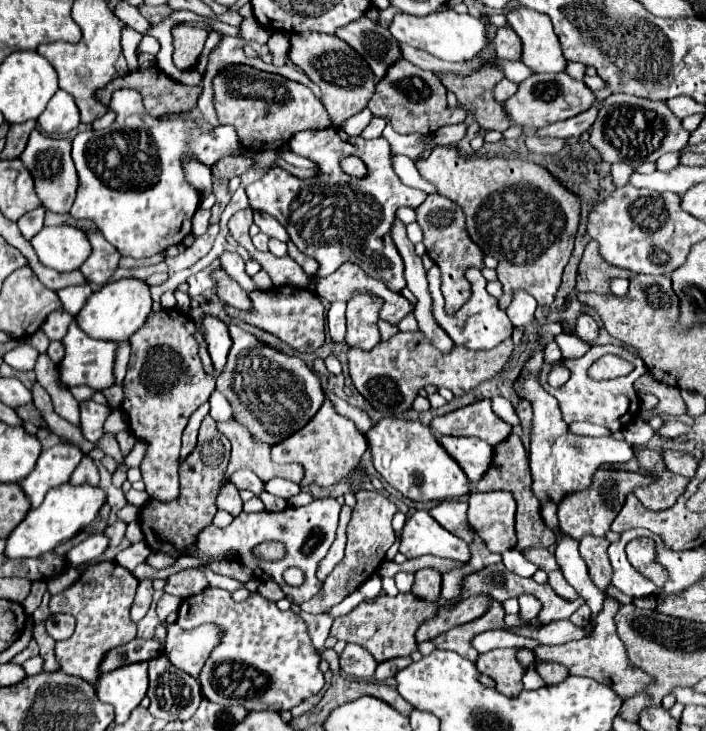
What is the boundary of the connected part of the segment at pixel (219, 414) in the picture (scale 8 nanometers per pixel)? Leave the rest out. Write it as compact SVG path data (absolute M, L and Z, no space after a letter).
M214 390L212 396L210 396L210 416L212 416L214 420L218 420L218 422L222 422L222 420L232 420L232 418L234 418L228 400L226 400L218 390Z

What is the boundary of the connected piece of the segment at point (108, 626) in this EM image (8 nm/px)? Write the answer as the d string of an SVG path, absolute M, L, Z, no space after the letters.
M114 560L92 562L80 578L60 594L50 598L50 612L72 614L76 618L76 632L62 642L56 642L56 658L62 672L78 676L88 682L98 680L98 664L104 654L120 644L136 638L136 622L130 620L130 606L136 594L138 580Z

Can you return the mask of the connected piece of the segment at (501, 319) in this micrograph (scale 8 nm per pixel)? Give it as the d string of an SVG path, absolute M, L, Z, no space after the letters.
M432 266L428 270L428 284L430 284L430 294L432 294L432 314L434 314L436 322L444 328L444 332L452 338L452 342L456 346L464 346L468 350L496 348L502 340L510 338L514 326L512 326L510 318L506 316L506 312L498 308L498 300L492 298L486 292L486 278L482 276L482 272L478 268L468 268L466 270L466 280L472 286L472 296L470 296L470 300L458 312L448 316L446 310L444 310L444 298L442 298L442 290L440 290L440 268Z

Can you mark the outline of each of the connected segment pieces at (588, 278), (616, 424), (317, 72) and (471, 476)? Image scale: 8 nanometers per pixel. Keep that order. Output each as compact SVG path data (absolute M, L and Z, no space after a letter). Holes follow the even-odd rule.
M592 240L582 256L578 276L576 276L576 288L580 292L596 292L596 294L608 294L608 282L610 278L630 278L632 272L622 272L622 268L610 268L602 256L598 256L598 244Z
M604 344L604 346L594 346L594 348L590 348L582 358L576 358L576 360L566 360L566 358L564 358L562 362L564 362L564 364L568 366L568 370L570 370L570 380L568 380L566 384L562 384L560 388L552 388L552 386L548 384L548 372L550 372L551 368L548 364L544 364L544 368L542 368L540 372L540 382L544 389L558 400L560 410L562 410L562 418L566 420L566 424L572 424L572 422L592 422L592 424L598 424L598 426L606 426L606 428L610 428L610 430L620 430L620 428L624 428L630 420L636 418L636 414L638 414L638 410L640 410L640 398L638 398L638 394L636 394L636 390L634 390L632 386L634 386L634 382L636 382L640 376L644 376L644 374L648 372L646 364L642 364L642 358L640 358L638 354L632 354L632 352L628 352L626 348L622 348L622 346ZM604 354L616 354L616 356L620 356L620 358L624 358L624 360L632 360L634 372L628 374L628 376L616 378L616 380L600 380L600 382L592 380L592 378L588 376L588 368L590 368L590 364L592 364L594 360L598 360L598 358L604 356Z
M300 32L290 36L290 60L322 90L322 104L334 128L340 128L350 116L362 112L374 94L374 74L366 60L344 40L324 32Z
M436 436L442 448L460 464L470 482L478 482L488 470L492 460L492 446L478 438L454 438L454 436Z

